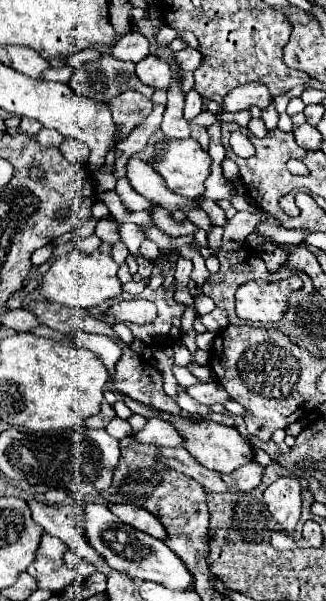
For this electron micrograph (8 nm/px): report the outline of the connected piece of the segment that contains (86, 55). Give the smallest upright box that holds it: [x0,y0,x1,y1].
[67,48,102,69]

